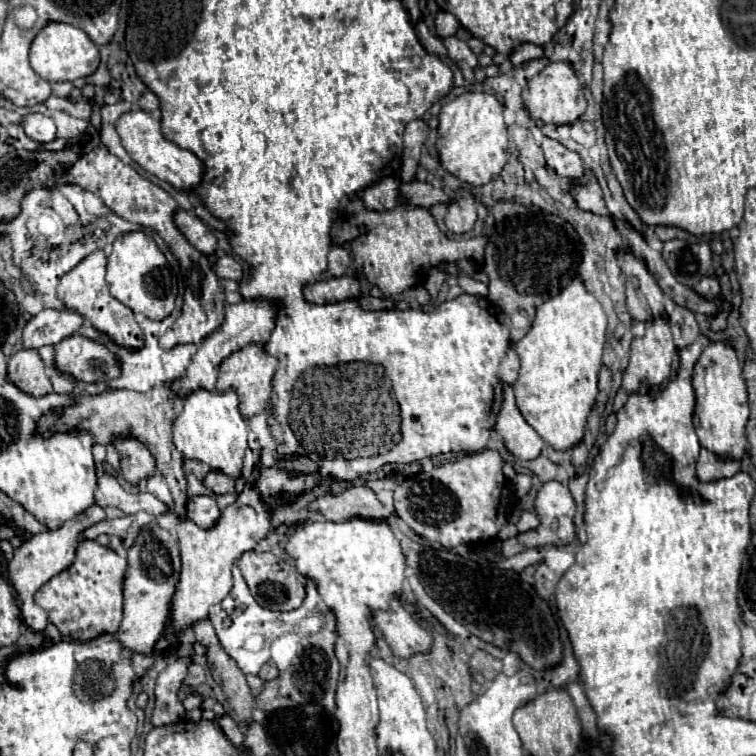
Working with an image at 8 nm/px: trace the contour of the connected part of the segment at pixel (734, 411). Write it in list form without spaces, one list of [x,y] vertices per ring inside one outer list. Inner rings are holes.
[[[728,341],[710,343],[694,365],[692,385],[696,397],[694,429],[699,443],[714,453],[726,453],[726,457],[738,457],[746,453],[746,423],[750,417],[746,381],[742,379],[742,367],[734,347]]]

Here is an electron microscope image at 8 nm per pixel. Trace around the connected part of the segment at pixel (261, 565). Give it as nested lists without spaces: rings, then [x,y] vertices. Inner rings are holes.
[[[246,551],[240,559],[238,559],[238,567],[242,571],[242,577],[246,579],[254,599],[272,611],[292,611],[298,609],[306,597],[304,585],[298,579],[298,571],[294,567],[290,567],[288,563],[284,563],[282,559],[278,559],[274,553],[266,551],[266,553],[258,553],[258,551]]]

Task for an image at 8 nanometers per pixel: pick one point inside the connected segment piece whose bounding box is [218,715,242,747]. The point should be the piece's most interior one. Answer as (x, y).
(232, 731)

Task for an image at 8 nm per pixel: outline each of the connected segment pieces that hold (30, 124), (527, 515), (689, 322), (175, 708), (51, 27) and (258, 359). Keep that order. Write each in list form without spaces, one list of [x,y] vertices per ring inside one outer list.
[[[40,113],[24,115],[22,117],[22,127],[24,127],[24,133],[38,143],[46,143],[46,141],[52,141],[56,137],[54,121],[46,115],[40,115]]]
[[[522,511],[520,521],[516,523],[516,527],[518,527],[520,533],[522,533],[522,531],[528,531],[528,529],[534,529],[536,525],[538,525],[538,517],[536,517],[534,513],[530,513],[530,511]]]
[[[676,305],[674,311],[668,317],[670,317],[670,329],[672,329],[672,335],[674,335],[676,347],[682,349],[682,347],[696,341],[696,337],[700,333],[696,313],[692,313],[690,309],[686,309],[682,305]]]
[[[178,657],[170,667],[166,667],[156,681],[156,709],[152,723],[154,727],[178,723],[186,717],[186,711],[179,698],[182,681],[188,673],[190,657]]]
[[[48,23],[32,41],[30,65],[42,79],[50,83],[74,81],[78,77],[92,75],[100,65],[100,55],[98,55],[98,47],[90,41],[90,37],[80,27],[68,23]]]
[[[250,343],[238,351],[234,351],[232,355],[228,355],[218,371],[218,383],[216,389],[228,389],[232,387],[238,397],[240,397],[240,413],[242,417],[250,419],[256,413],[262,413],[270,401],[270,391],[272,391],[272,375],[278,367],[278,359],[272,357],[270,353],[266,353],[266,349],[262,345]]]

